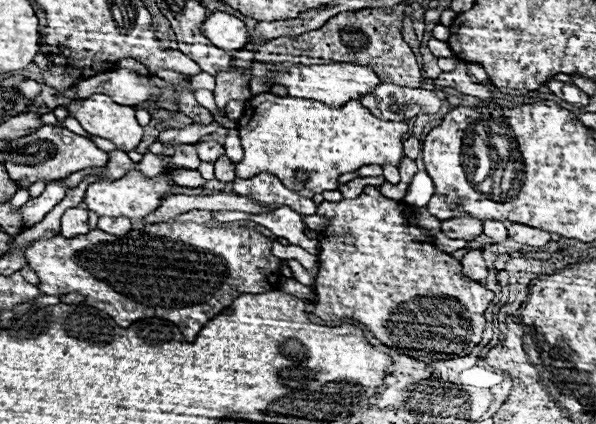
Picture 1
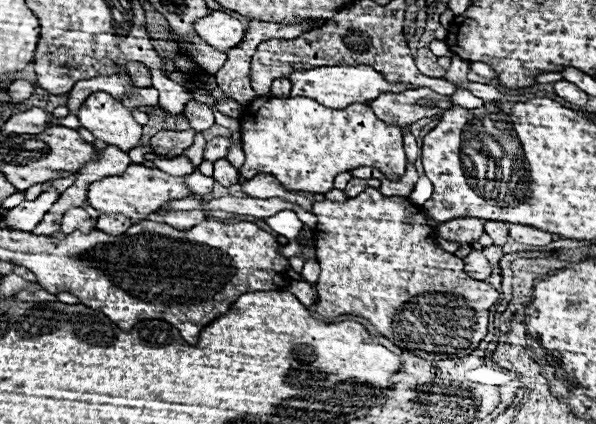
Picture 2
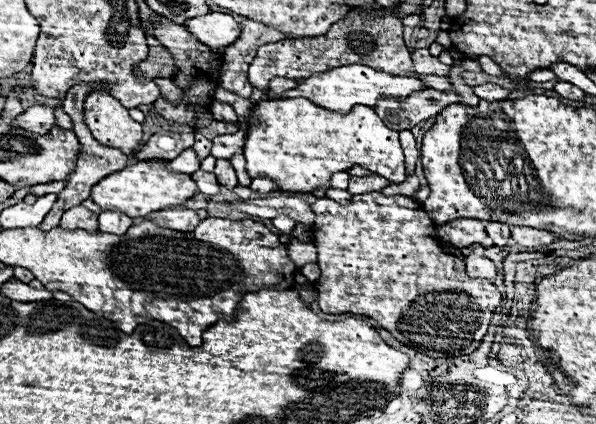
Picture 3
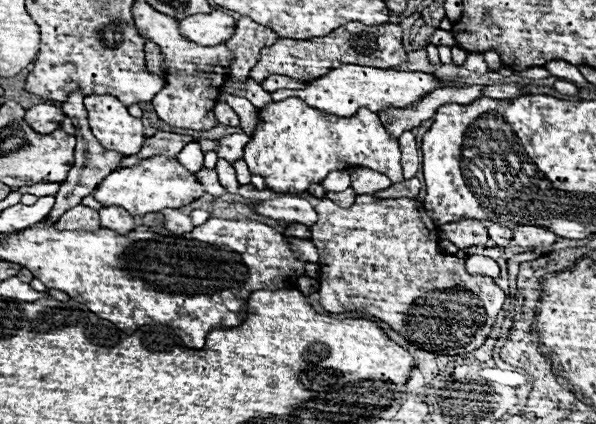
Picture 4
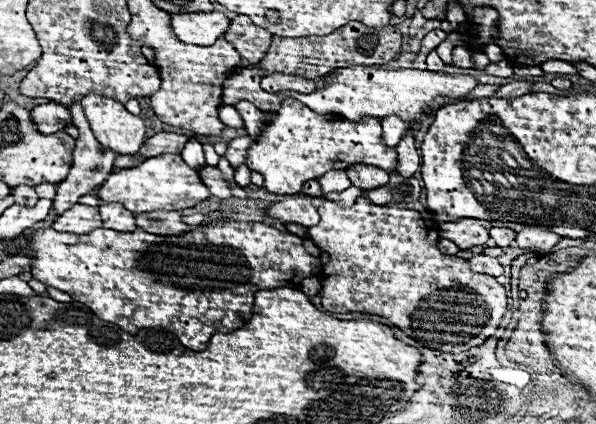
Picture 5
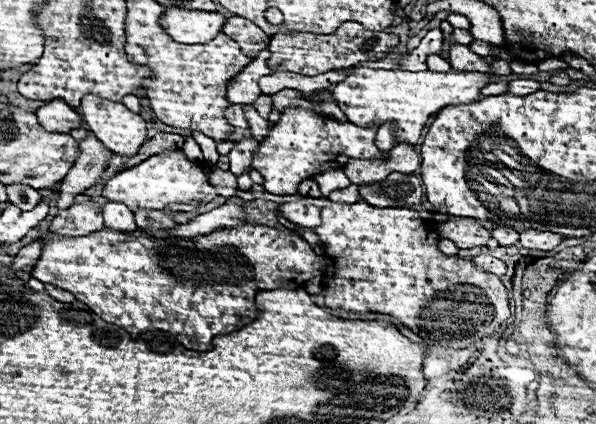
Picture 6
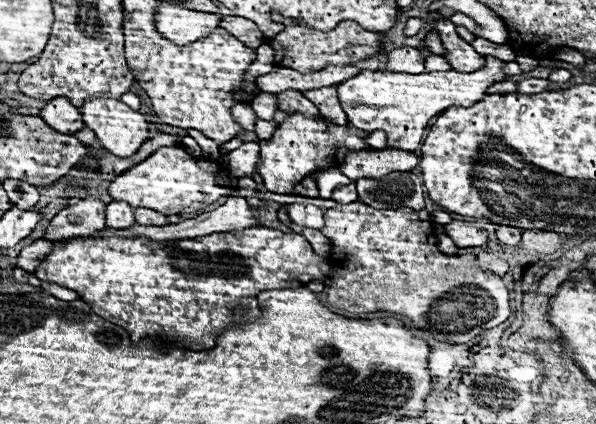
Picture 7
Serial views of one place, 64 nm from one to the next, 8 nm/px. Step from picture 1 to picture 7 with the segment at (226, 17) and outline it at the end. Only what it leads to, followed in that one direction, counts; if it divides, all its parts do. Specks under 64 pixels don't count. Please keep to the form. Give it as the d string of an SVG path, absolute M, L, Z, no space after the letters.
M158 2L154 24L156 30L174 44L190 44L204 34L210 34L220 22L220 14L208 14L198 10L188 10L184 6L174 6L170 2Z

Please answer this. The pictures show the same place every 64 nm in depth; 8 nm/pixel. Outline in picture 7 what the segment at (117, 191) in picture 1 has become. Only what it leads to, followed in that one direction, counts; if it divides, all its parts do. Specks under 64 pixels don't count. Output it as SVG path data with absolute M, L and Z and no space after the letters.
M164 146L148 156L138 166L132 166L116 180L112 180L108 192L114 200L124 200L134 208L150 208L166 216L172 214L200 214L222 196L230 196L232 188L220 186L218 176L224 166L214 160L194 158L182 146Z

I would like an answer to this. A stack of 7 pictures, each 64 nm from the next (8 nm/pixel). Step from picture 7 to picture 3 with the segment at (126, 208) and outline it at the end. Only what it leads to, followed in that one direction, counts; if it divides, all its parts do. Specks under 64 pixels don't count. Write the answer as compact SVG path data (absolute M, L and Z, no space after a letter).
M104 210L104 212L100 212L98 220L100 220L102 232L110 232L110 234L118 234L118 236L122 236L134 224L134 220L120 210Z

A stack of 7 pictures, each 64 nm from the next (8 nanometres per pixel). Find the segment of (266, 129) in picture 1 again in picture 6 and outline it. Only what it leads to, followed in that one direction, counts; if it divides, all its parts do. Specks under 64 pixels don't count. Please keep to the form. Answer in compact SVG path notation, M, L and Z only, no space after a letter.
M288 108L282 118L274 124L270 134L260 142L252 168L264 178L264 190L270 194L296 194L298 184L306 178L314 178L326 170L344 168L348 158L384 158L386 152L376 150L374 136L378 128L360 128L352 122L340 124L322 114Z

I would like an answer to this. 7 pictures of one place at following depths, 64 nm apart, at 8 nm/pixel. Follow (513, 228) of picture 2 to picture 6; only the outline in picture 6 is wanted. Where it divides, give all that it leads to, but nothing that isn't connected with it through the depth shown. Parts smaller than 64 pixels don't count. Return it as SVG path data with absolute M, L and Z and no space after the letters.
M532 228L520 232L520 246L522 248L528 248L528 250L550 252L560 242L562 242L562 236L560 234L554 234L554 232L538 232L538 230L532 230Z

